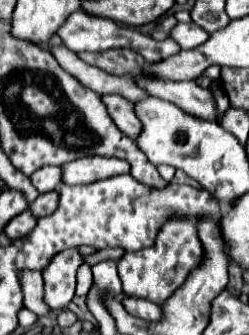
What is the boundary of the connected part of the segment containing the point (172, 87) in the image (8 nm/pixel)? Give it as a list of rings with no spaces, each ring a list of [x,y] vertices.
[[[134,75],[134,81],[152,97],[166,99],[178,105],[188,115],[208,121],[220,121],[212,91],[200,87],[196,81],[160,81],[148,75]]]

